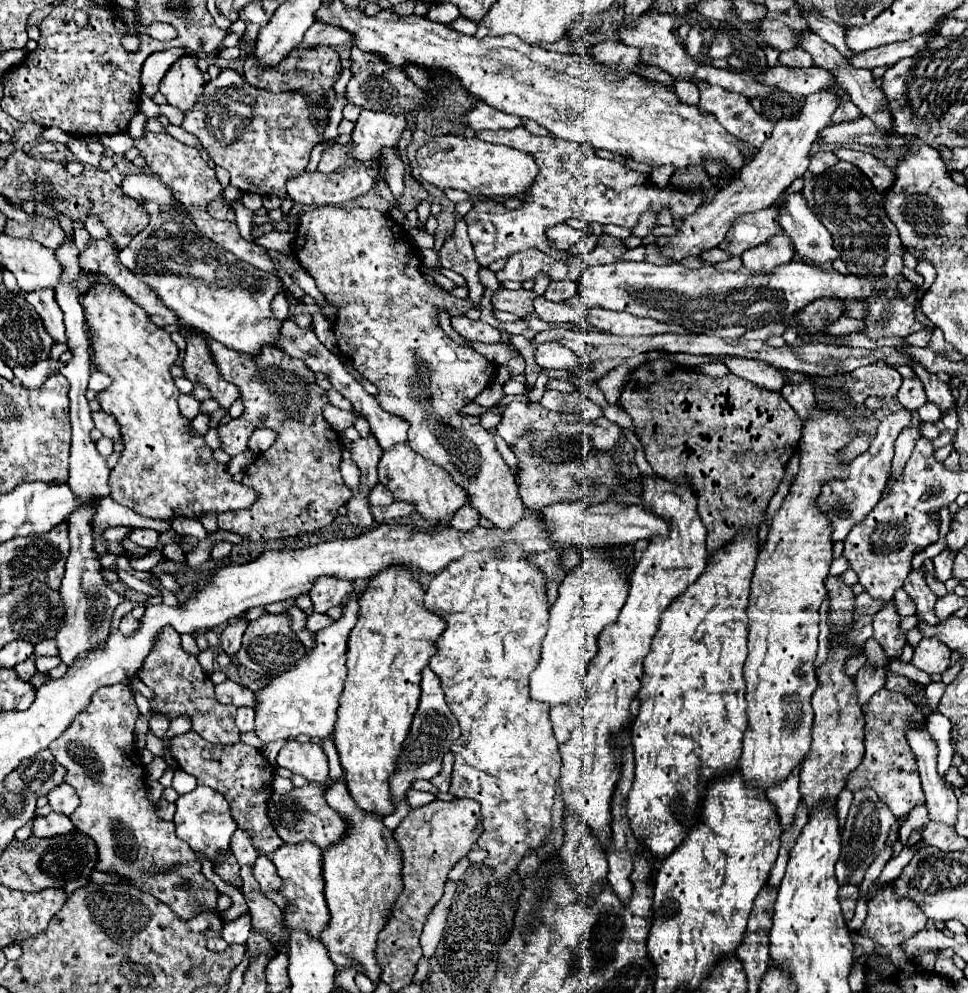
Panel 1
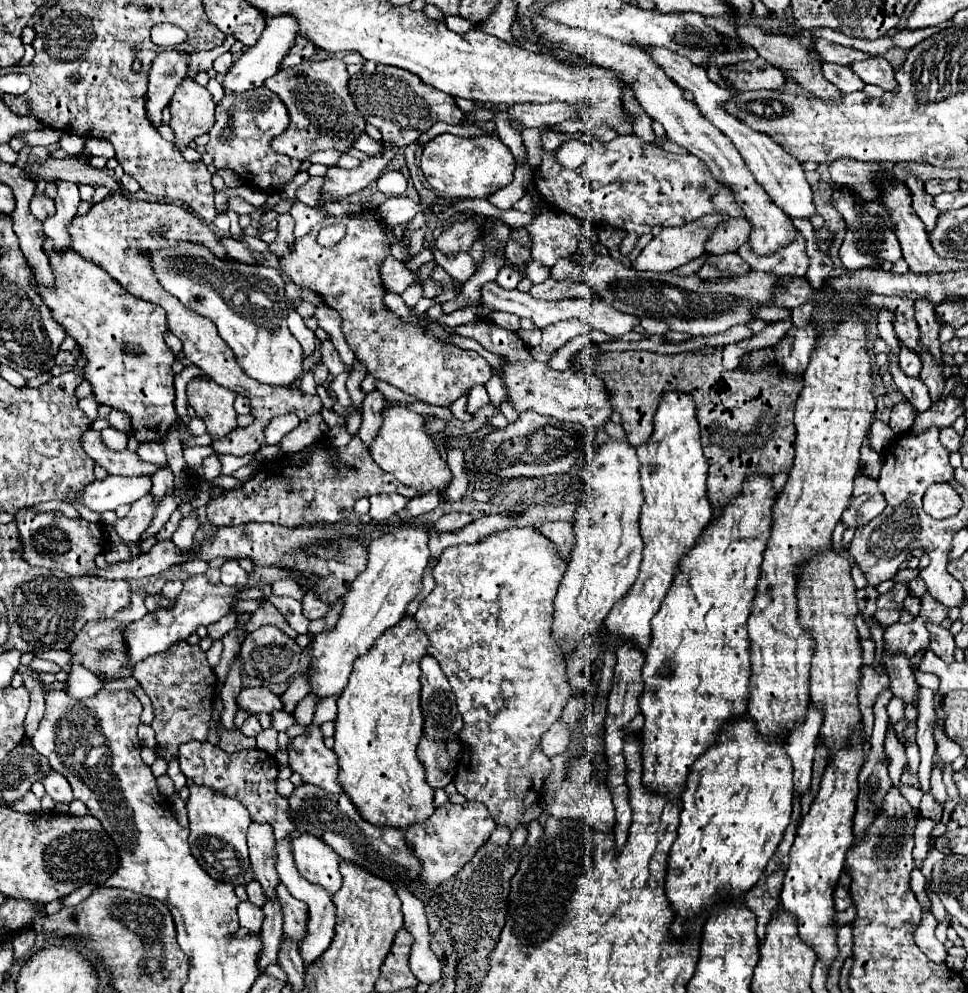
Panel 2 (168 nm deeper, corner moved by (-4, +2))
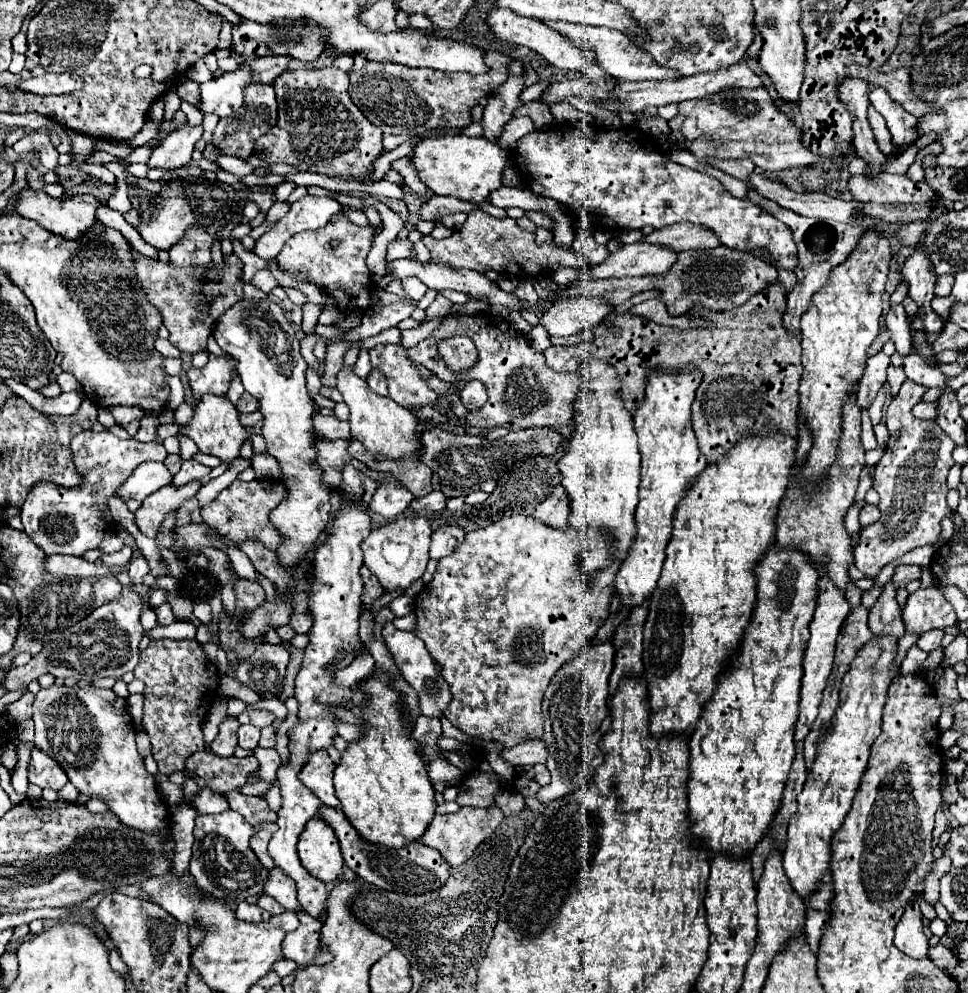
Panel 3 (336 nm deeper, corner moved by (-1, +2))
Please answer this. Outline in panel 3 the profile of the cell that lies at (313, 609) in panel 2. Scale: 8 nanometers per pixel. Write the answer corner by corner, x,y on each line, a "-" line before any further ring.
302,613
302,615
292,615
290,625
296,633
308,633
312,627
312,615
310,613

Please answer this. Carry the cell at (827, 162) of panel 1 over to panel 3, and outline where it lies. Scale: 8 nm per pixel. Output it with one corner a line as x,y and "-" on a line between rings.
850,175
848,191
860,203
928,203
936,197
936,189
932,189
924,181
910,181
906,175

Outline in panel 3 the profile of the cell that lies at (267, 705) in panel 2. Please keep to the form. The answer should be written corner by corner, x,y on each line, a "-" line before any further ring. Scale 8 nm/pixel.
246,707
240,715
238,715
238,721
244,725
244,723
250,723
250,725
256,725
256,727
268,727
268,725
272,725
274,721
276,721
276,717
274,717
274,713
270,713
270,711
266,711
266,709
250,709
250,707

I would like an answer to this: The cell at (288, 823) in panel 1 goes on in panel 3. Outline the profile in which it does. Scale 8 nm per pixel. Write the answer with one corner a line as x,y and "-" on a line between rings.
322,805
316,815
334,829
334,833
340,841
340,849
342,849
342,857
344,857
346,865
360,879
364,879
380,889
416,895
416,893
426,893
426,891
434,891
434,889
442,887
442,883
450,875
448,873
450,867
446,865
442,855
436,849
428,849
420,841
414,841
412,845
406,845
404,849
384,849
384,845
372,845
370,841
364,841
360,837
360,833
356,833
356,829
352,829
348,817
344,817
344,811
340,807

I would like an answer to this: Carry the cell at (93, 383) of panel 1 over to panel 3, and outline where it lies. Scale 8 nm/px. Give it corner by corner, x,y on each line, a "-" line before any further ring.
2,379
4,385
8,385
16,395
24,397
34,409
48,413
48,415
72,415
80,403
82,403
82,393
80,391
70,391
70,393
60,393
58,397
42,397
34,389
28,389
26,385
20,385
18,381
12,379

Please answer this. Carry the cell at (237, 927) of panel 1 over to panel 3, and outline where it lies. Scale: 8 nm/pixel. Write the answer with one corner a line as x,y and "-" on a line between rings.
242,901
242,903
238,903
236,917
238,917
238,919
244,919
244,921
260,923
260,921
270,919
270,913
264,913
264,909
260,909
258,905
248,905
246,901

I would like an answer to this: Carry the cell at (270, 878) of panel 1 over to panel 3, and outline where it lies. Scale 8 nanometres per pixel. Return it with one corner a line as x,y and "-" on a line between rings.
298,911
298,929
288,933
288,937
282,941
284,957
298,963
298,967
304,965
324,965
332,961
332,955
328,951
320,951
320,927
322,921
316,921
304,911

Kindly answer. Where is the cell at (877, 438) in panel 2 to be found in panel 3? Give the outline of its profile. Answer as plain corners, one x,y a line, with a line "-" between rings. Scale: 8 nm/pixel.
884,387
880,389
878,395
874,399
874,403
868,407
868,413
870,413
870,419
874,425
878,425
882,420
883,404
886,400
886,390

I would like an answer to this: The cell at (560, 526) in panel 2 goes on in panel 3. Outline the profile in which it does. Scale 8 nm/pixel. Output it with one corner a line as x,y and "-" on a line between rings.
556,485
552,495
534,509
532,517
536,517
538,521
546,523
552,529
566,529
568,527
568,513
570,513
570,501
564,493
564,487

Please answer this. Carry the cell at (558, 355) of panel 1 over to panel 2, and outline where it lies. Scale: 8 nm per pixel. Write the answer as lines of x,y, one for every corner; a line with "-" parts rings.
581,319
553,323
553,325
549,325
549,327
543,329
541,349
547,351
547,353
555,353
559,347
563,347
575,335
585,335
587,331
589,331
589,325
585,321
581,321

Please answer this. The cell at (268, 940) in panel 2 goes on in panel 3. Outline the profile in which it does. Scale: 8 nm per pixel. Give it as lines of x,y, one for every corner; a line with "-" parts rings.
274,867
270,871
270,879
266,881
264,893
266,895
272,895
280,905
284,905
286,911
294,911
298,907
296,885
278,867

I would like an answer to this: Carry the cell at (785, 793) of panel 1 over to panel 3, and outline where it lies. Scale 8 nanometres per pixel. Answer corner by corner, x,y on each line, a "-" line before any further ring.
820,577
818,589
820,589
818,591
818,603
816,603
814,619
810,623
810,641
808,641
808,647
804,651
804,661
802,661
804,675
802,675
802,689
800,689
800,715
798,715
798,721
796,721
794,741
804,741
806,735
810,733
810,725
818,717
822,691
824,691
826,681
828,681
832,671
836,639
838,639
838,633
840,633
840,627
842,627
844,619
850,613
850,605
848,605
844,593
840,593
840,589
836,589
836,585
832,585
832,581
828,581
826,577

